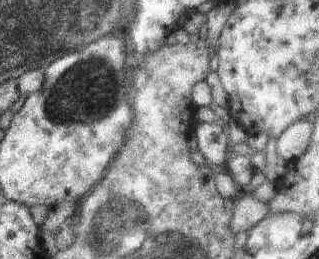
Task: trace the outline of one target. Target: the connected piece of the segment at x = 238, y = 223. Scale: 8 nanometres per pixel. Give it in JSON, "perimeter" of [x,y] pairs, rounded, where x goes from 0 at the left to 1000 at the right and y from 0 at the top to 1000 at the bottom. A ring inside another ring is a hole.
{"perimeter":[[[762,737],[762,757],[734,768],[730,842],[721,884],[740,907],[749,896],[787,888],[799,865],[812,865],[843,822],[837,784],[812,780],[790,745]]]}

